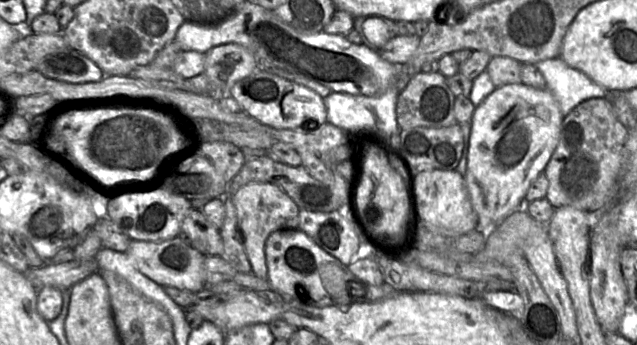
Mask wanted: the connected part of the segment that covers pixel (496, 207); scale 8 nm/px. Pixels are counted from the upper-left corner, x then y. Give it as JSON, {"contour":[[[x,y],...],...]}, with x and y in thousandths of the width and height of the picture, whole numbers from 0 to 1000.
{"contour":[[[821,241],[794,243],[779,255],[747,313],[739,345],[739,383],[732,501],[732,545],[749,623],[747,667],[763,690],[794,626],[823,597],[824,562],[837,519],[854,490],[870,441],[881,380],[884,330],[868,272]]]}

